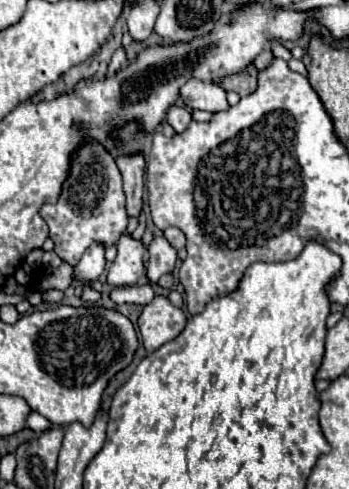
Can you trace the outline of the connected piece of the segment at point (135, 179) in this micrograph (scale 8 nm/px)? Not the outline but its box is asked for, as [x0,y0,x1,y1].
[117,155,145,217]

